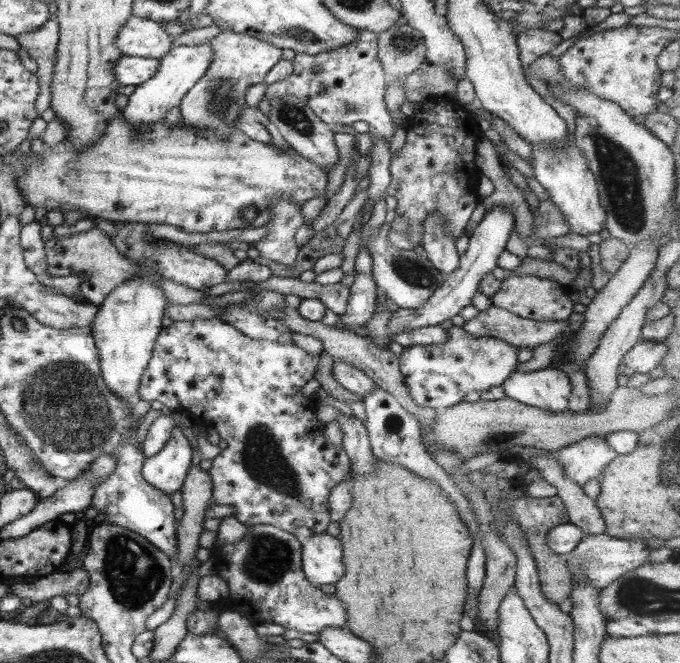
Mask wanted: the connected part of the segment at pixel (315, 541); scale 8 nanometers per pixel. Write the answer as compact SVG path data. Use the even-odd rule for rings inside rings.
M328 533L314 534L302 540L301 568L316 587L336 585L345 574L342 541Z

